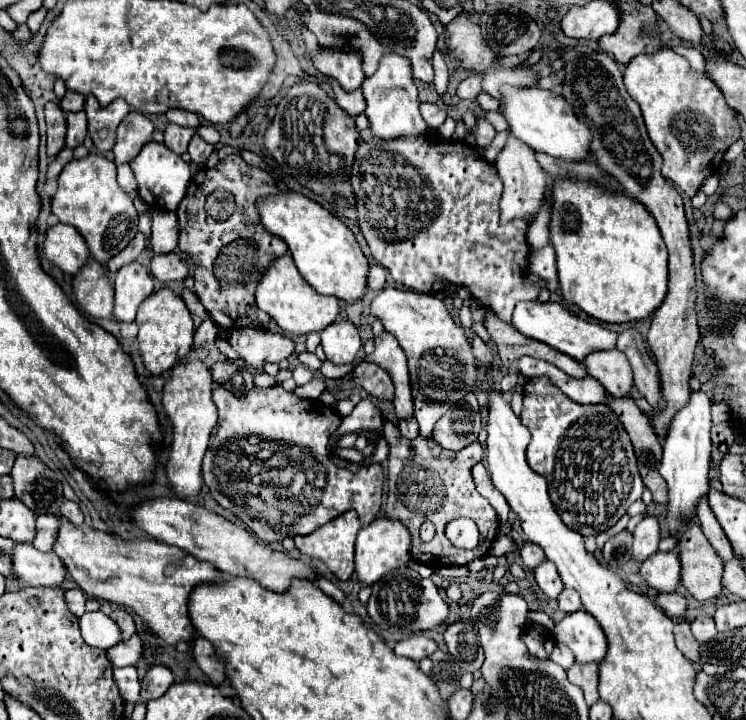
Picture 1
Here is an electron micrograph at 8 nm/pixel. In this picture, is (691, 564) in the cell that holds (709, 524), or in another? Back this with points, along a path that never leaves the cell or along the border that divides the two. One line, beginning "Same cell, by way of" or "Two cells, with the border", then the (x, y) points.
Two cells, with the border (697, 519), (710, 546), (717, 552), (717, 555), (724, 563)

